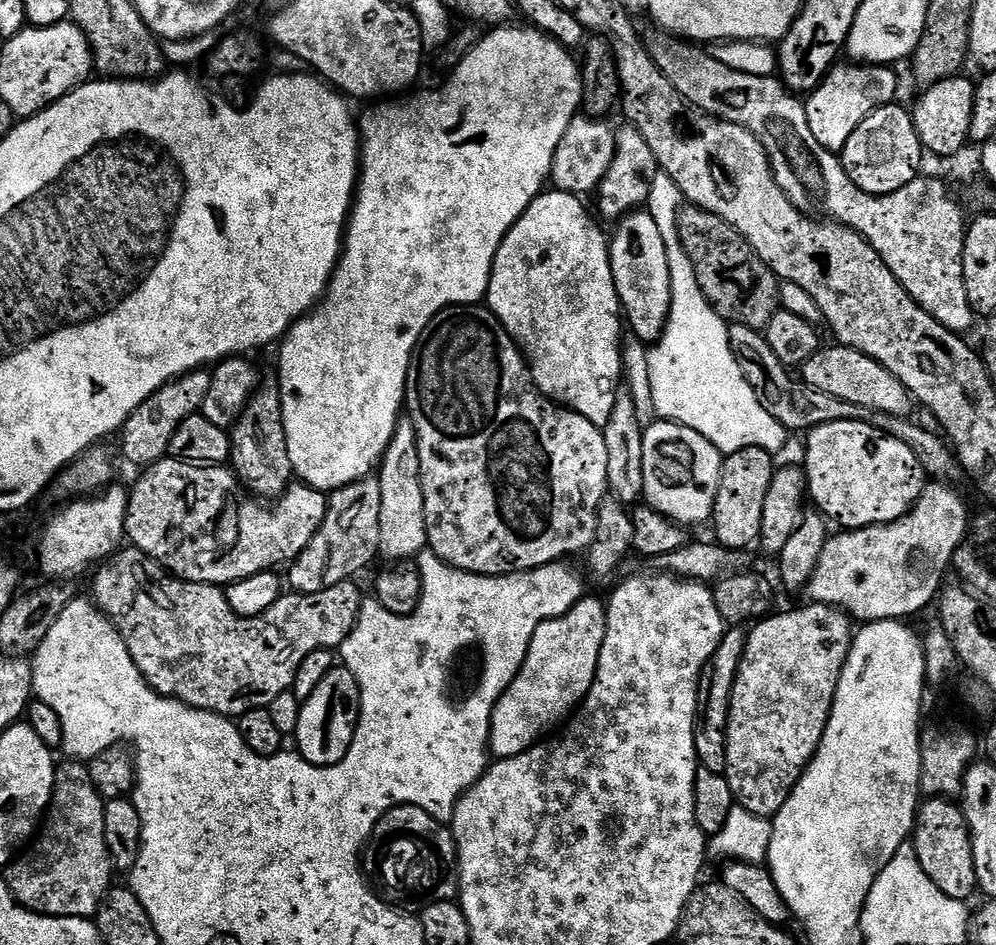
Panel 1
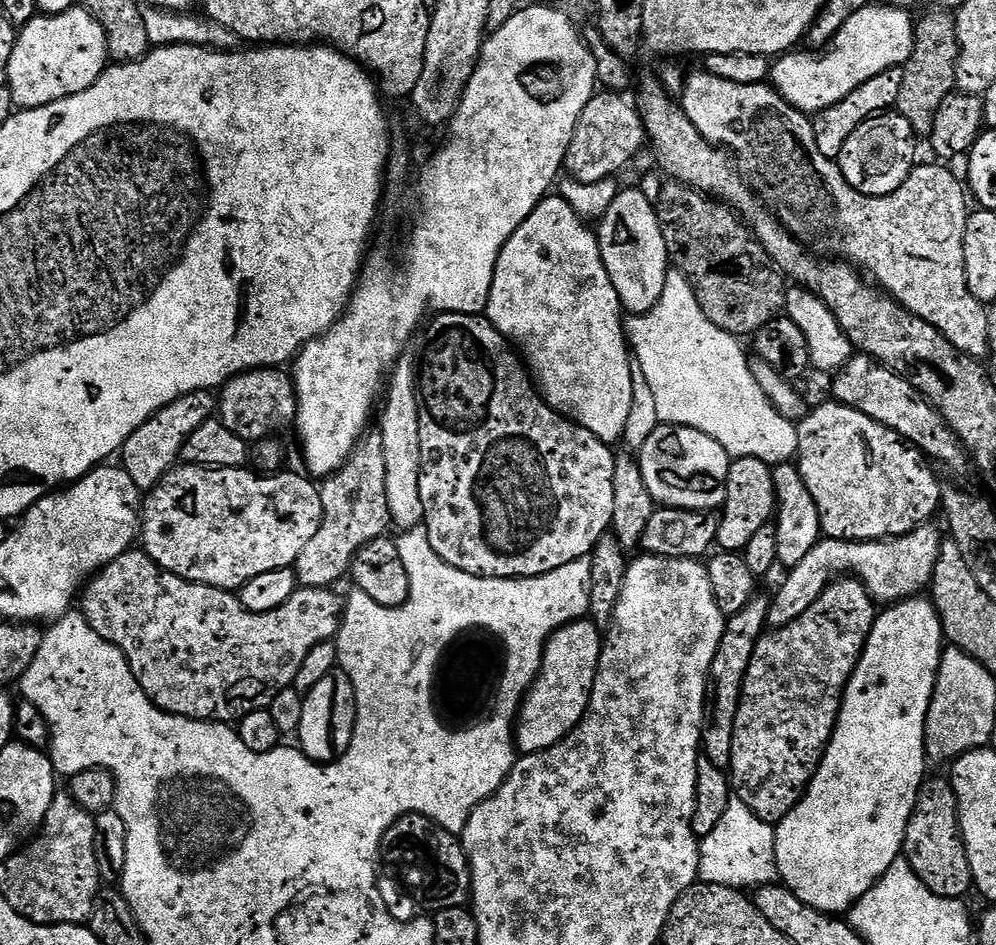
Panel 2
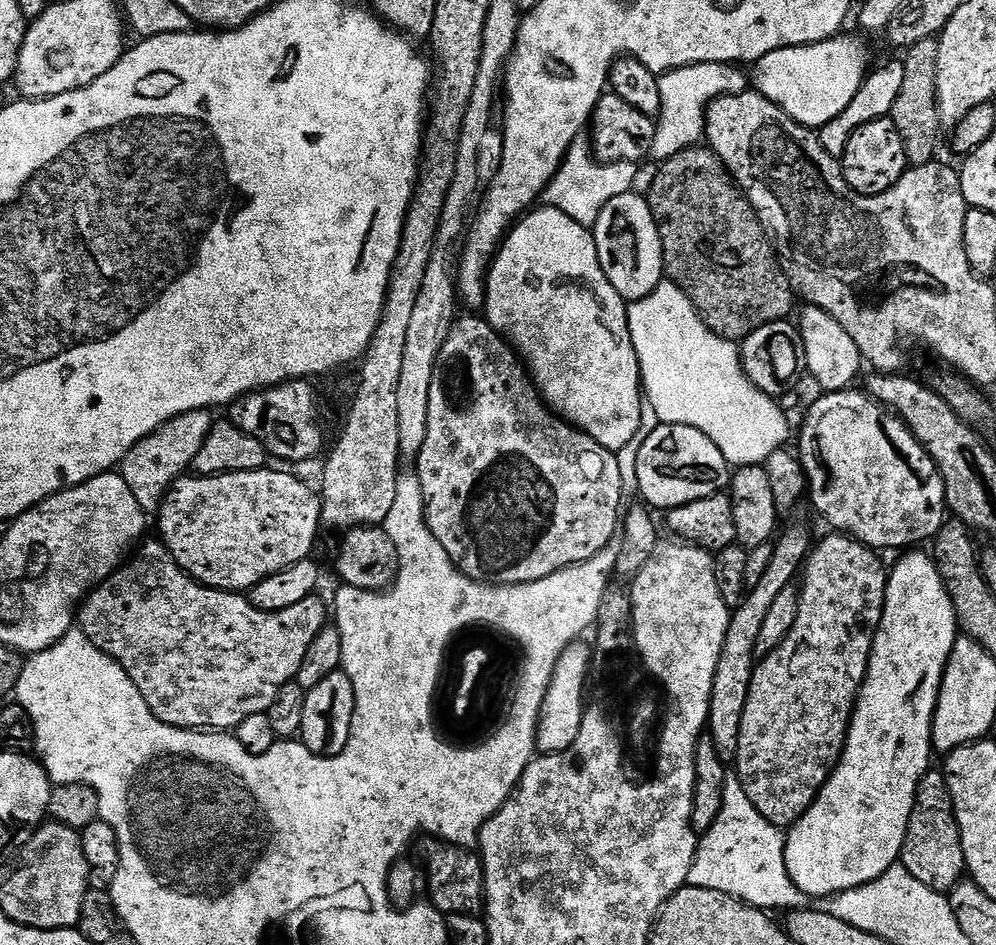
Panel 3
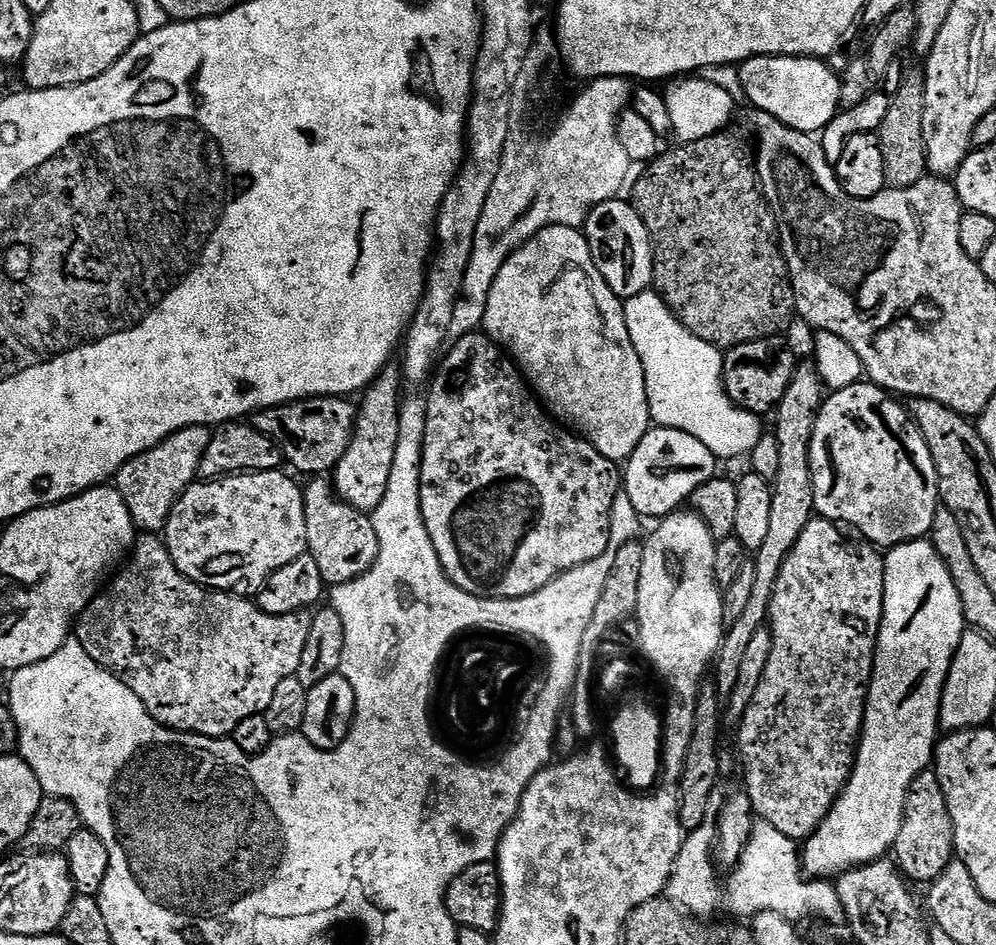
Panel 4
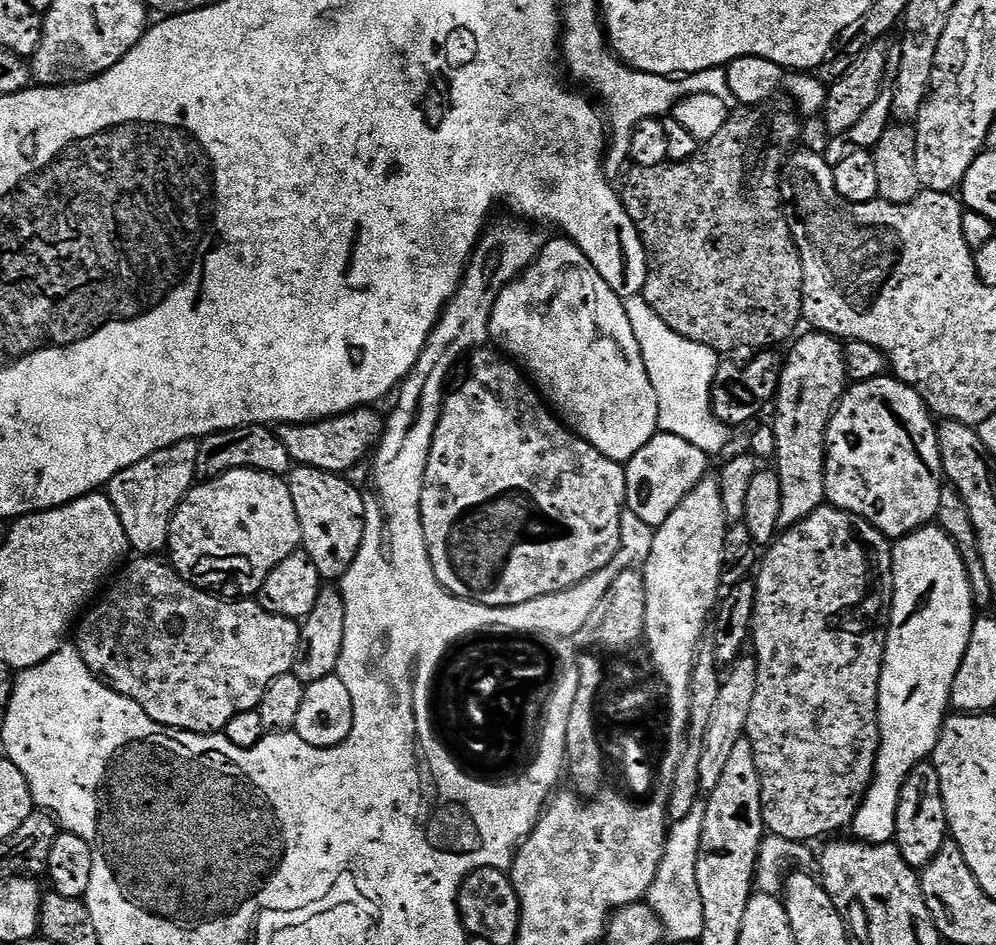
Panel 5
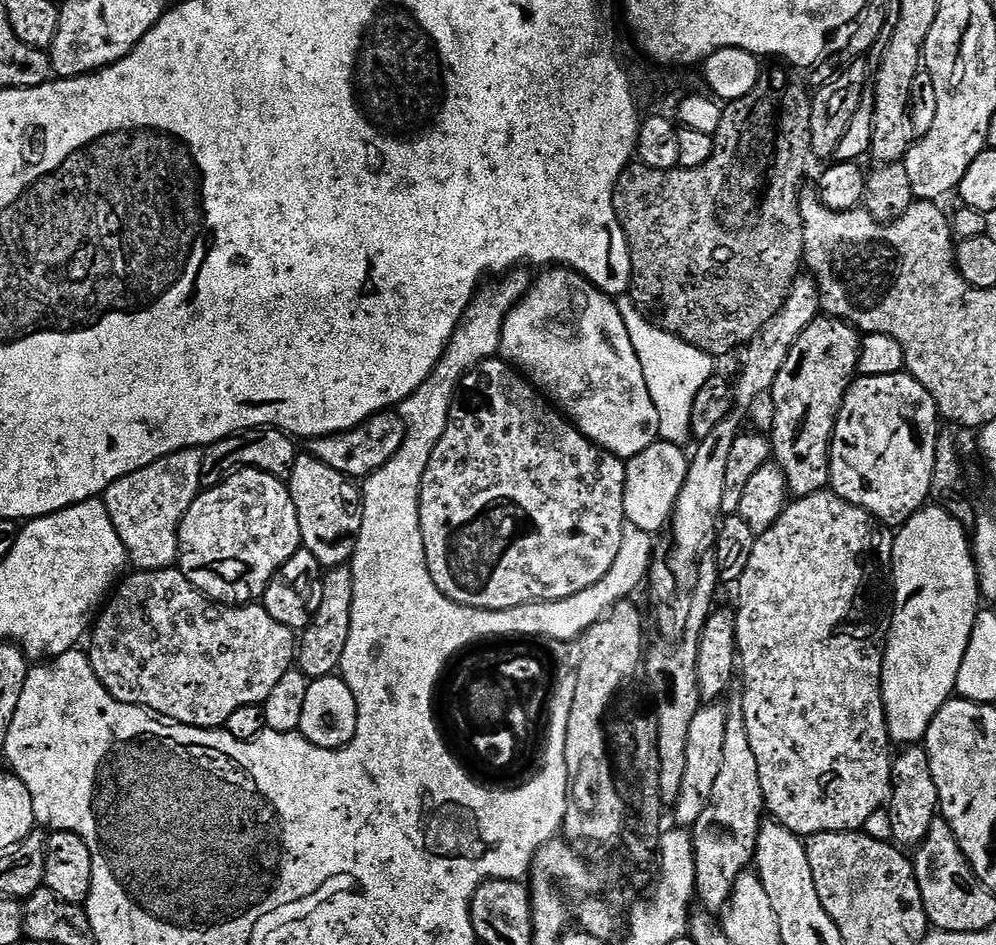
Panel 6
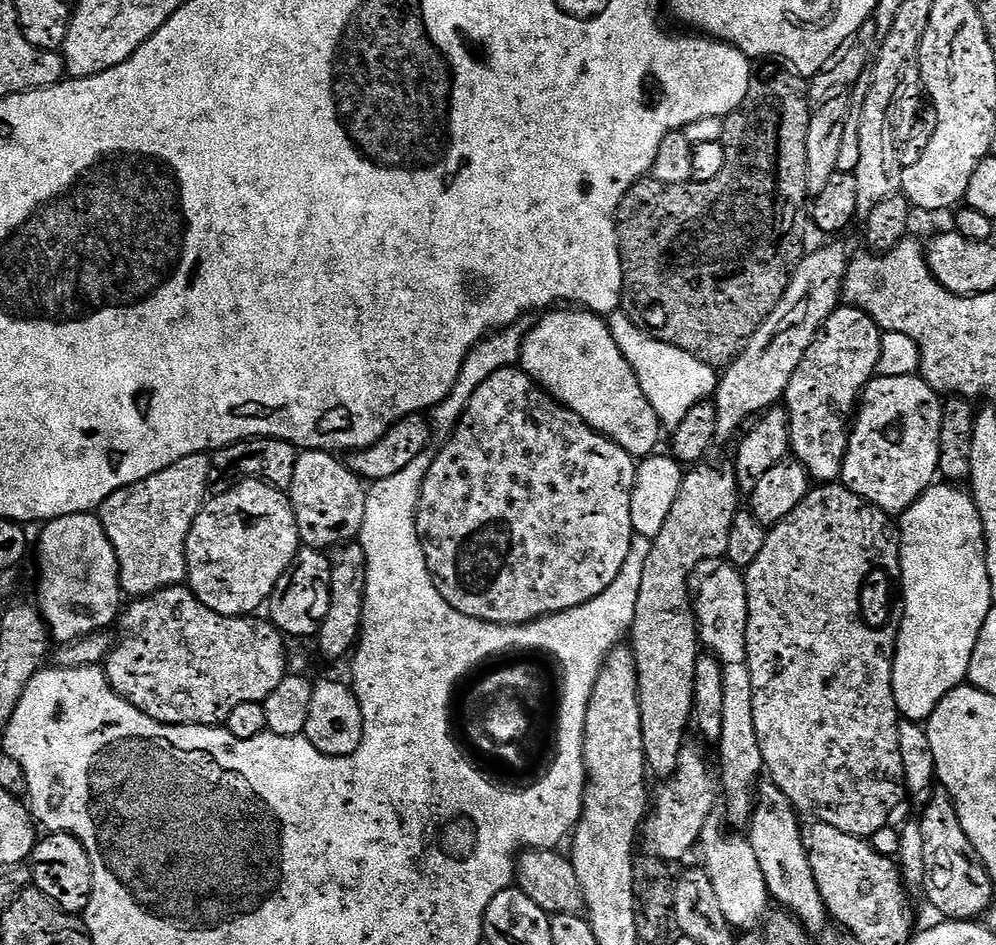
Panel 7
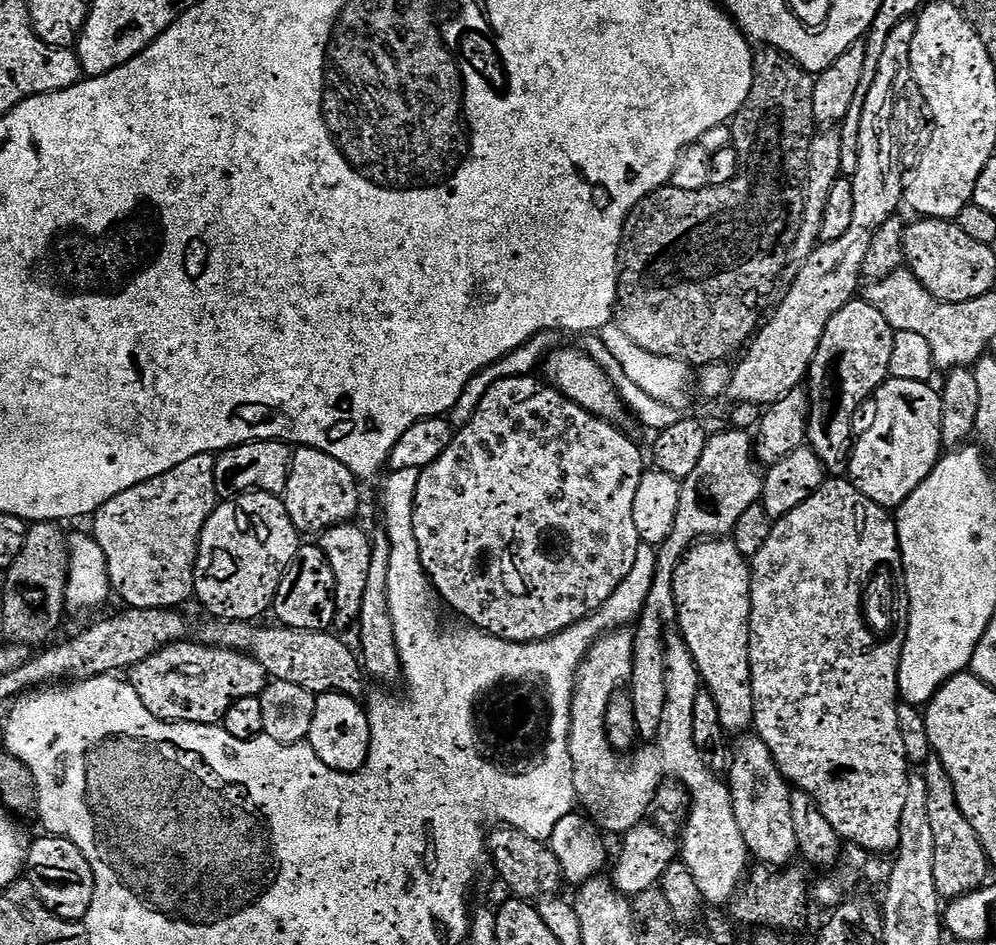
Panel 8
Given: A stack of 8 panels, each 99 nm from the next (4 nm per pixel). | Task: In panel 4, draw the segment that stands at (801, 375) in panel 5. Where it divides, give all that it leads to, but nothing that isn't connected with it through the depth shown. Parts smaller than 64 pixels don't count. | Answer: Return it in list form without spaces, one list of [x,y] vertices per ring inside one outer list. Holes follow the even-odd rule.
[[[797,367],[794,378],[780,399],[775,409],[776,428],[774,435],[778,438],[778,446],[782,450],[782,463],[774,473],[774,487],[770,504],[770,527],[762,546],[754,553],[756,574],[754,590],[746,610],[738,618],[738,622],[727,625],[724,640],[720,644],[720,652],[714,661],[714,683],[721,697],[732,695],[734,686],[738,686],[738,676],[742,671],[742,658],[750,647],[754,634],[769,623],[768,611],[774,594],[774,586],[778,582],[778,574],[786,562],[786,558],[794,550],[798,538],[814,519],[814,486],[812,485],[812,471],[810,470],[810,442],[814,434],[814,422],[820,413],[820,405],[826,399],[824,382],[815,367]]]

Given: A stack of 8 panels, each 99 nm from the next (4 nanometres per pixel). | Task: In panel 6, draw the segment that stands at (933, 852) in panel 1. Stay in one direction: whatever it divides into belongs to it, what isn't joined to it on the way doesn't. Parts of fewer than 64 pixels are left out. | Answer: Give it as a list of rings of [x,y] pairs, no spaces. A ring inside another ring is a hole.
[[[908,746],[892,762],[892,799],[886,811],[892,827],[892,840],[905,849],[912,850],[923,844],[930,834],[930,826],[938,818],[940,799],[934,774],[930,774],[930,758],[922,746]]]

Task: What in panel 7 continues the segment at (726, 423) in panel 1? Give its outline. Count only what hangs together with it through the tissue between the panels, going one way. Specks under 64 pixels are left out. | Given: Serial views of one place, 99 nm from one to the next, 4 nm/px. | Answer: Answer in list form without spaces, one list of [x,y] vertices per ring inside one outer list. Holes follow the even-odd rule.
[[[623,310],[611,313],[607,317],[607,322],[614,342],[622,350],[626,362],[630,362],[642,386],[642,394],[646,394],[650,406],[654,406],[654,414],[658,414],[660,423],[665,429],[676,428],[678,422],[686,418],[690,406],[709,399],[715,393],[718,383],[717,369],[686,354],[686,350],[678,350],[678,346],[670,346],[666,342],[655,340],[644,329],[639,328]]]

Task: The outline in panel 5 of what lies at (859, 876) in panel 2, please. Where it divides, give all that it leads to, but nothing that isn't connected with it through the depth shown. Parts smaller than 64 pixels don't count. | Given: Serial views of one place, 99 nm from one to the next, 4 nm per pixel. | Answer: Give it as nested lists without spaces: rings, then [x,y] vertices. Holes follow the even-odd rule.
[[[925,526],[891,545],[892,616],[888,619],[888,637],[884,647],[884,661],[880,671],[878,694],[878,722],[880,723],[880,752],[876,755],[876,773],[872,785],[850,825],[855,839],[866,844],[886,844],[895,841],[896,819],[902,786],[914,770],[925,763],[940,737],[940,730],[950,712],[951,686],[958,674],[960,663],[970,642],[972,624],[978,617],[974,607],[972,584],[964,560],[958,554],[954,542],[939,526]]]

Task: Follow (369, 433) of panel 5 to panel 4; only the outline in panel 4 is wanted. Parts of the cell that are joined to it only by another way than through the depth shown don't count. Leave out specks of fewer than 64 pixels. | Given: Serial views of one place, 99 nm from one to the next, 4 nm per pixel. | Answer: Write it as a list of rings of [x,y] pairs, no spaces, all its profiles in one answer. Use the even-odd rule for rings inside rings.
[[[311,396],[282,406],[263,408],[261,412],[251,417],[250,423],[259,432],[266,434],[266,438],[273,440],[278,446],[281,457],[287,463],[289,460],[298,471],[312,472],[308,474],[328,474],[336,469],[338,462],[342,462],[342,454],[346,454],[350,446],[350,438],[356,425],[356,410],[357,405],[343,396]]]

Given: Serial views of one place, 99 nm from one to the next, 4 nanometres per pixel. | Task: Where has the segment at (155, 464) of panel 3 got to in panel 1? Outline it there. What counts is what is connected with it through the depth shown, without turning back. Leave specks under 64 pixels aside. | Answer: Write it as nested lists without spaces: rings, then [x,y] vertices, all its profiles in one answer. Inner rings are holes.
[[[197,370],[188,372],[176,380],[171,380],[166,386],[162,386],[124,424],[119,433],[120,448],[124,456],[132,464],[137,464],[137,469],[143,470],[149,464],[156,464],[159,460],[168,456],[170,438],[174,438],[174,430],[186,422],[186,418],[197,415],[203,409],[206,402],[206,393],[210,390],[211,371]]]

